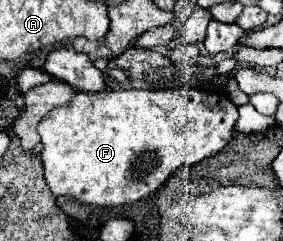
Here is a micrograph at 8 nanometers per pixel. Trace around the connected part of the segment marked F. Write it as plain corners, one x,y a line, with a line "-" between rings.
77,91
71,105
55,107
37,125
43,145
45,181
55,197
67,195
91,205
127,205
155,193
175,169
219,153
229,143
235,121
237,107
225,95
211,91

